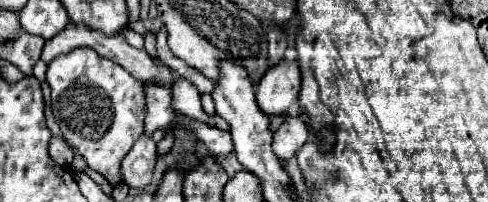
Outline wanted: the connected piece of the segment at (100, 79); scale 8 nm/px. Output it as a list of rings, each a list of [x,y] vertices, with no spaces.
[[[87,46],[57,56],[47,66],[47,82],[51,88],[51,110],[67,142],[87,160],[89,168],[103,174],[111,184],[119,184],[121,160],[143,134],[143,82]]]

